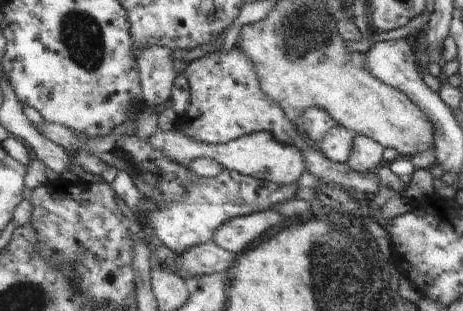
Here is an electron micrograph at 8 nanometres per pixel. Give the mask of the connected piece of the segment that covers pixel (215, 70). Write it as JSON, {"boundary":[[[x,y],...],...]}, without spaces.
{"boundary":[[[238,50],[230,52],[214,52],[210,56],[198,58],[186,66],[186,80],[190,84],[190,104],[182,116],[176,120],[176,128],[182,126],[184,136],[196,140],[196,142],[206,142],[206,144],[228,144],[236,138],[254,134],[254,132],[270,132],[278,142],[284,144],[294,144],[304,162],[306,162],[306,178],[316,178],[322,182],[336,182],[344,186],[350,194],[356,198],[366,198],[366,196],[376,196],[380,190],[380,180],[374,172],[370,174],[356,174],[350,170],[348,164],[336,164],[328,160],[320,150],[316,150],[312,144],[308,144],[300,134],[296,134],[296,126],[286,120],[282,110],[266,98],[266,94],[258,86],[256,72],[250,64],[250,60]]]}

